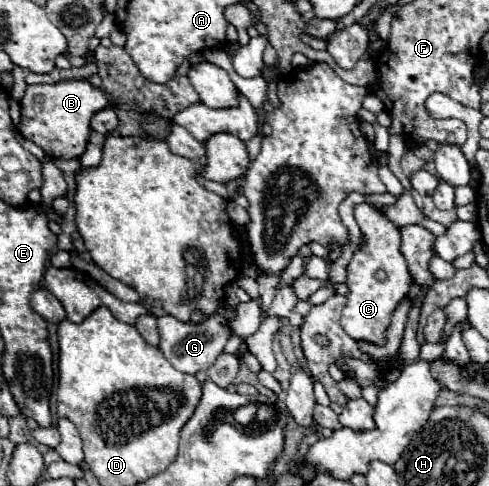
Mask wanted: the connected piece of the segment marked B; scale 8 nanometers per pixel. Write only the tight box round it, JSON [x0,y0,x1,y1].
[20,79,112,159]

